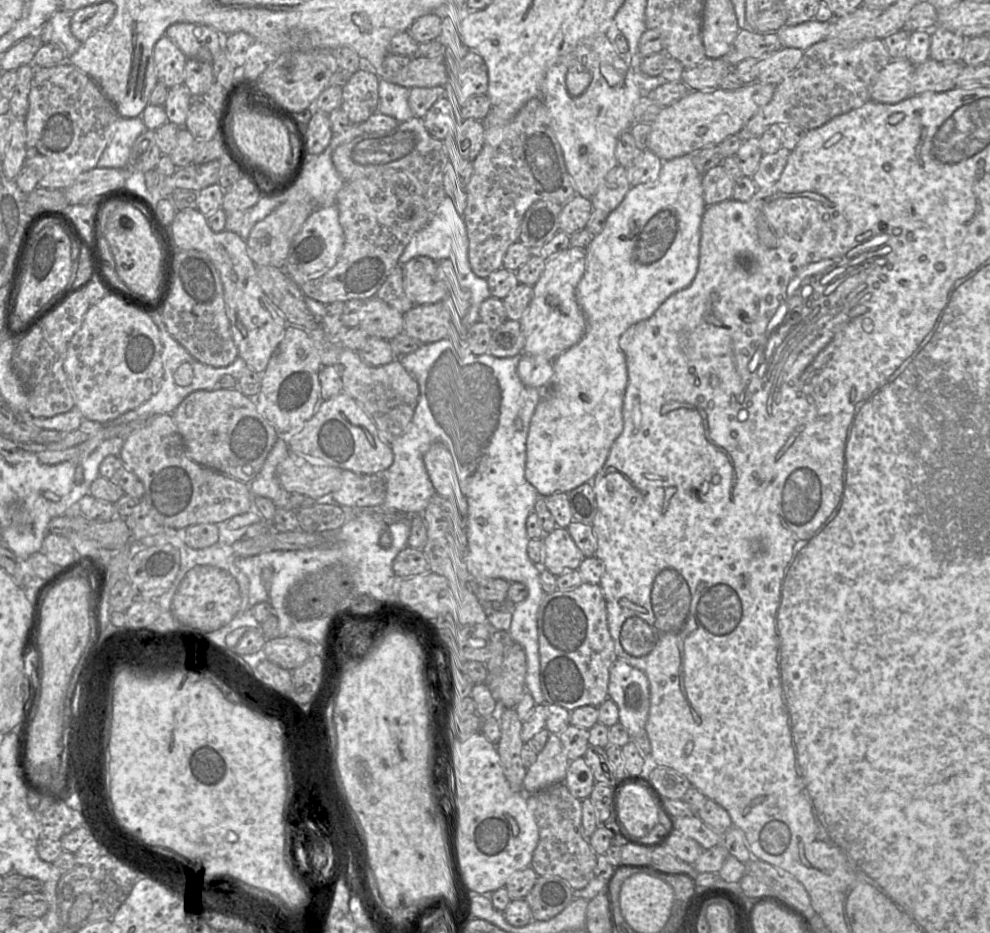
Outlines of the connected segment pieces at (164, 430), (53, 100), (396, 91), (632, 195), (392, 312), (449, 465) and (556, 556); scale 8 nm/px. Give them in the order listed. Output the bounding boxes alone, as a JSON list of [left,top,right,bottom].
[[119,414,252,528],[15,62,123,193],[377,80,414,123],[525,157,706,497],[358,297,404,341],[423,443,467,519],[539,528,585,576]]

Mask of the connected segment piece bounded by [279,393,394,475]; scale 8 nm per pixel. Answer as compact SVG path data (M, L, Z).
M343 393L324 399L312 418L301 428L289 436L279 438L285 440L290 452L308 455L306 458L313 464L329 465L361 474L381 475L394 460L391 446L380 439L378 429L370 416L353 398Z

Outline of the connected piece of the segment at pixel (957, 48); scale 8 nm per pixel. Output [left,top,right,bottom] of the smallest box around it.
[930,26,966,62]

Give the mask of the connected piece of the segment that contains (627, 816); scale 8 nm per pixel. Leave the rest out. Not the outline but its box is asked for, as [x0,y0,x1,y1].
[616,782,664,837]

